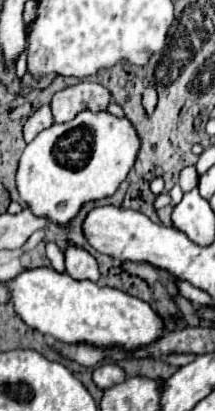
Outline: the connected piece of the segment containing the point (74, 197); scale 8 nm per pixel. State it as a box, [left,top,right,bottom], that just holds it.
[16,109,142,223]

